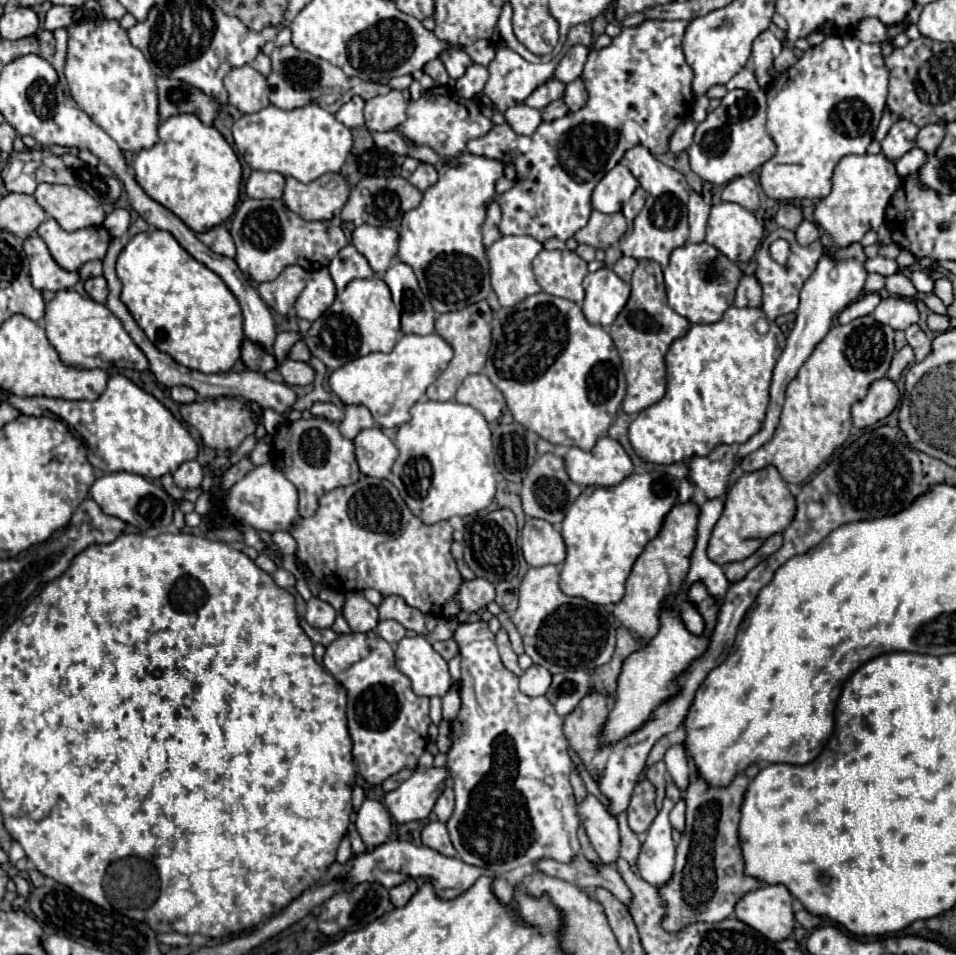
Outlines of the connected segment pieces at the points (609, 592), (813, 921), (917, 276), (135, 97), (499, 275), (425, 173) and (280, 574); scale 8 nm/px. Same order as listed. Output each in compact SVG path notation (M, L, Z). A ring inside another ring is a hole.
M655 469L633 473L613 487L587 487L569 507L561 535L567 545L559 587L567 595L583 597L595 605L617 603L625 593L625 581L647 541L659 535L667 513L677 503L677 481Z
M799 911L799 913L795 913L795 921L805 929L805 931L813 931L813 929L817 929L819 927L819 923L821 923L821 919L819 917L815 917L815 915L811 915L809 911Z
M915 269L911 281L913 281L913 285L915 285L915 289L919 293L925 293L925 295L933 295L935 293L935 279L929 273Z
M89 17L67 27L65 81L77 103L117 145L121 151L141 151L155 145L157 115L157 75L151 73L145 55L131 45L127 29L117 19Z
M501 237L497 239L489 249L487 249L487 257L489 257L489 273L491 273L491 287L499 297L499 303L503 307L511 307L517 305L519 301L527 299L529 295L535 295L541 291L539 283L535 281L533 275L533 267L531 261L537 257L537 253L543 249L543 245L539 241L535 241L533 237Z
M419 163L419 167L417 167L417 169L413 171L413 175L409 177L409 183L423 193L423 191L427 191L431 185L437 183L437 169L435 169L433 165Z
M277 567L277 571L273 573L273 579L275 579L275 583L277 583L279 587L283 587L283 589L295 585L295 577L293 577L289 571L281 569L281 567Z

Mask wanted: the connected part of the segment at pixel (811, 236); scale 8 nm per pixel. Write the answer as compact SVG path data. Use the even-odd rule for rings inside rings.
M803 221L799 225L799 229L795 231L795 237L799 241L799 245L811 245L817 237L819 237L819 227L815 223L809 223L809 221Z

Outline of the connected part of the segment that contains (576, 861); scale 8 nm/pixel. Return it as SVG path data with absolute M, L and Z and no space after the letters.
M577 853L569 863L557 863L552 859L543 859L537 865L537 869L551 877L559 877L563 881L575 883L577 887L583 887L583 889L603 887L611 891L625 905L631 901L631 891L623 883L617 869L615 867L595 867L591 861L587 861L583 853Z

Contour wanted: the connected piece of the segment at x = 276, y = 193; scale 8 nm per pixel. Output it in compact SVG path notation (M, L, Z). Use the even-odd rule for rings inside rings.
M253 171L245 193L251 199L281 199L285 189L285 177L281 173L267 173L267 171Z

